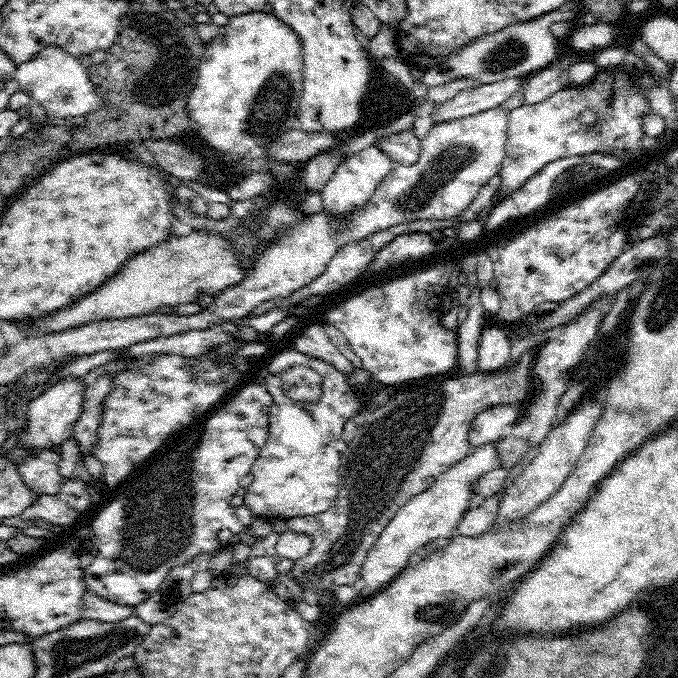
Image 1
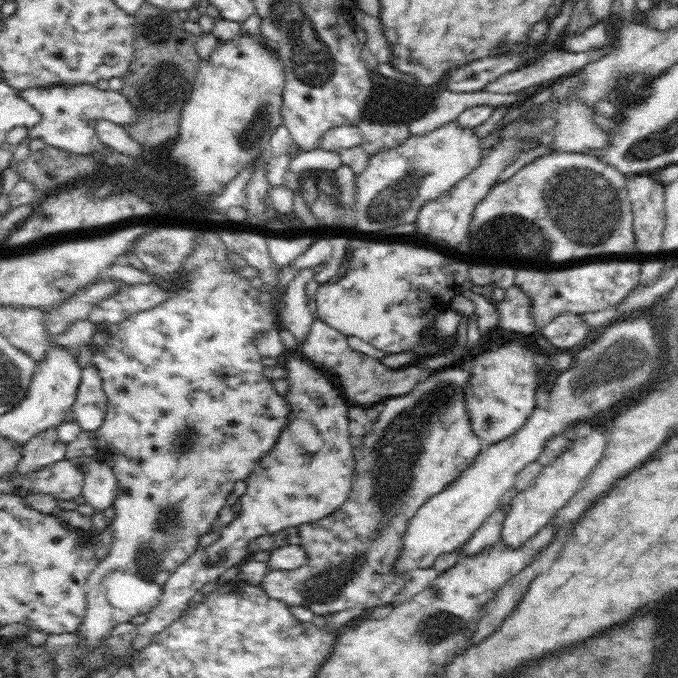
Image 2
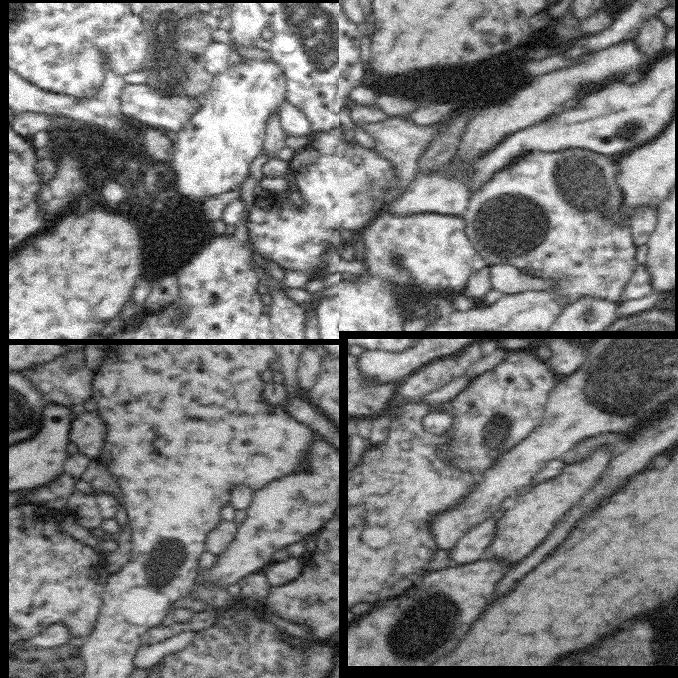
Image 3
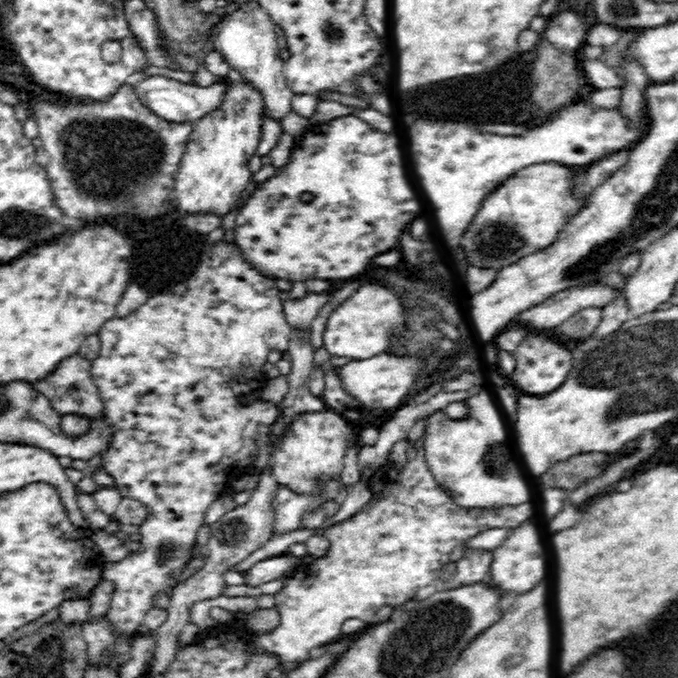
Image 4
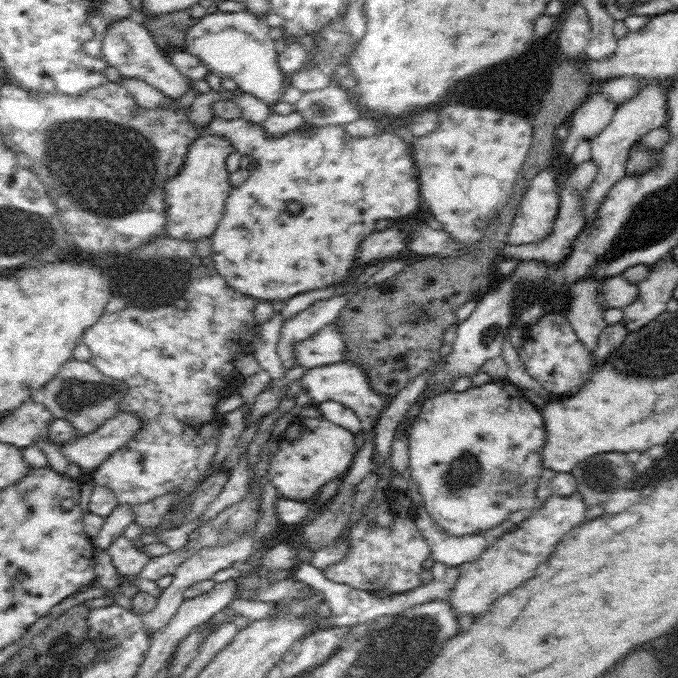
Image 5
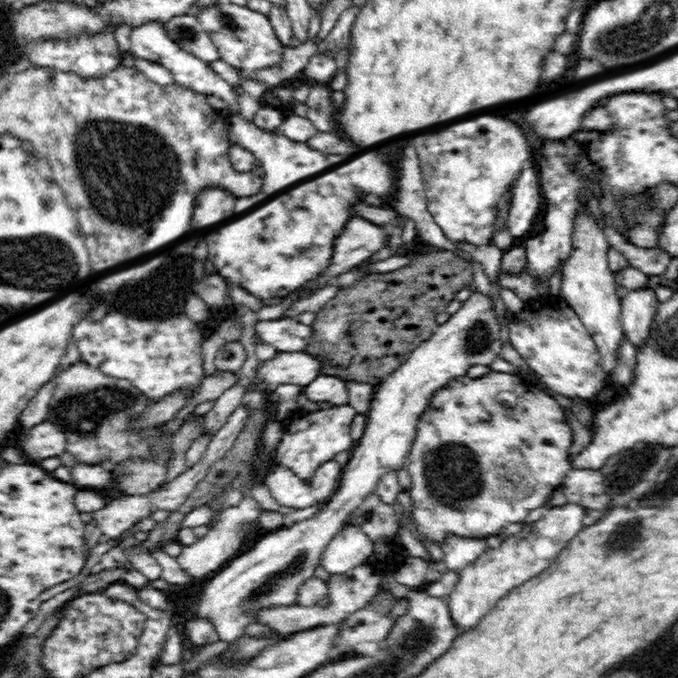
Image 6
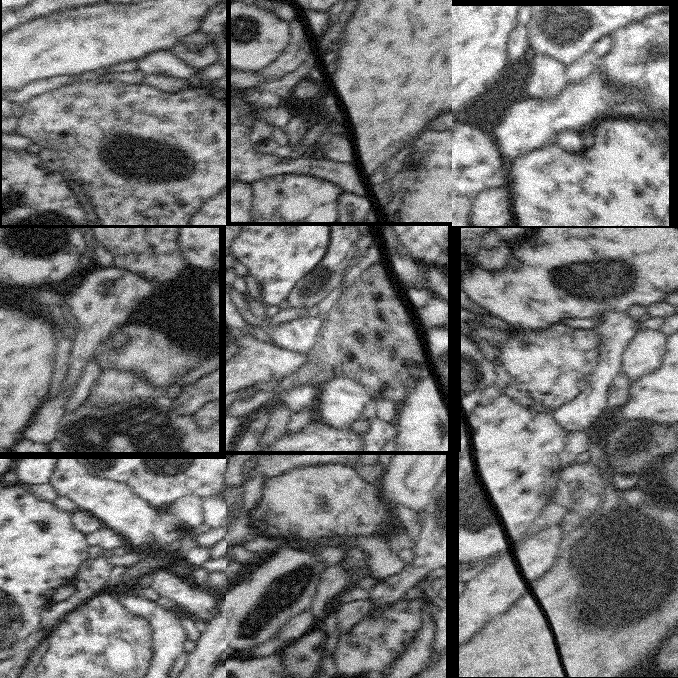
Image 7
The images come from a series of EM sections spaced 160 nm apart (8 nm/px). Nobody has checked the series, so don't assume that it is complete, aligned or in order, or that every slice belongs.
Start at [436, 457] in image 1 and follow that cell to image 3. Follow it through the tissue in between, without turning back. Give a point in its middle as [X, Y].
[373, 542]

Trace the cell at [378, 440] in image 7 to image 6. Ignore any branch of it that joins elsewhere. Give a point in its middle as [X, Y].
[308, 439]

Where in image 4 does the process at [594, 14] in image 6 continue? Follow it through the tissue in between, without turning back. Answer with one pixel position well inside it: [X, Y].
[619, 8]

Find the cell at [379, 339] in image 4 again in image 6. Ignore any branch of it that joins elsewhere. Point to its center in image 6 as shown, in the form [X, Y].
[289, 336]

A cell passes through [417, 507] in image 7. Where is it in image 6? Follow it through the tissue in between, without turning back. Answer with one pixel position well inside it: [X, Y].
[268, 574]

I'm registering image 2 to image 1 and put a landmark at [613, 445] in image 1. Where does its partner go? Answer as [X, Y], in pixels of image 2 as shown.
[624, 446]

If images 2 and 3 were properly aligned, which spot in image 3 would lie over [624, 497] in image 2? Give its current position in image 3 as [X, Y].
[634, 491]

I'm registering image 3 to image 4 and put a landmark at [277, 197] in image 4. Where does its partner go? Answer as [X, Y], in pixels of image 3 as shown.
[273, 202]

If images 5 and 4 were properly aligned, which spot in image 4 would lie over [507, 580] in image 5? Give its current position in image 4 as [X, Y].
[530, 576]

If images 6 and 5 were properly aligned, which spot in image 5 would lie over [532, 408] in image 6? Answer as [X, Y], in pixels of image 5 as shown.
[523, 417]

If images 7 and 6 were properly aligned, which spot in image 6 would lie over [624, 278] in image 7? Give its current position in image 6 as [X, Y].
[605, 240]

